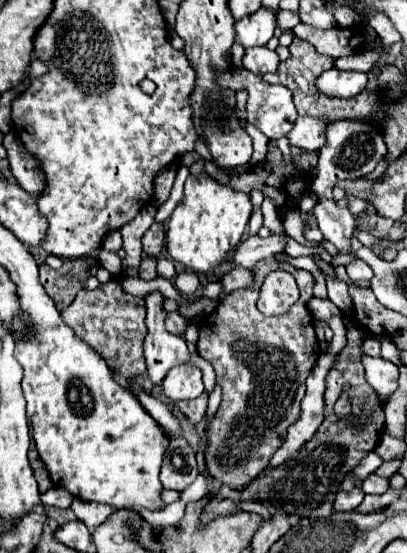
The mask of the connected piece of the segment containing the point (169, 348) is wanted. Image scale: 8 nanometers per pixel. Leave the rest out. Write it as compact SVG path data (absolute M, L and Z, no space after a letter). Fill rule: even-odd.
M151 292L145 298L145 306L147 306L145 360L153 384L161 384L161 380L173 366L189 360L185 338L175 336L165 328L167 312L163 308L163 300L165 298L161 292Z

